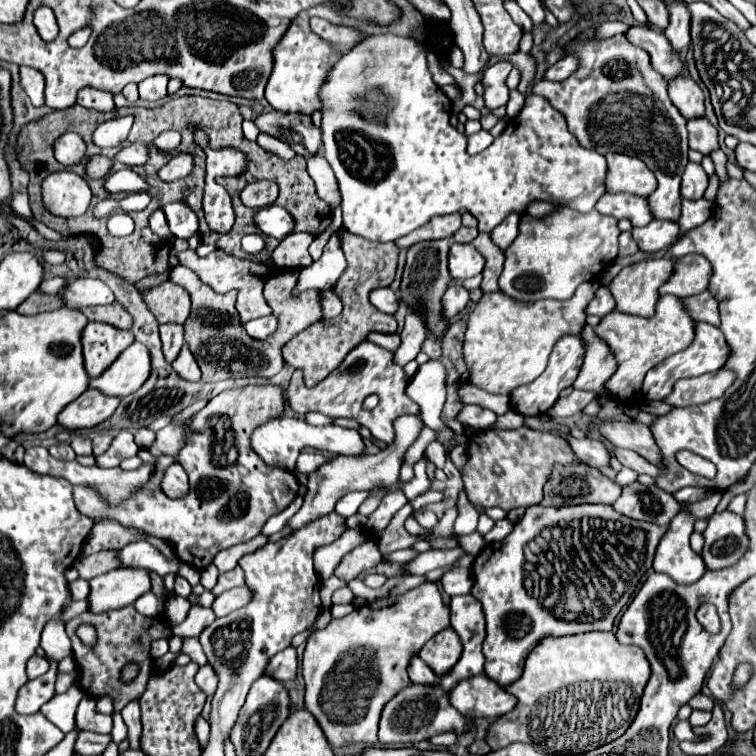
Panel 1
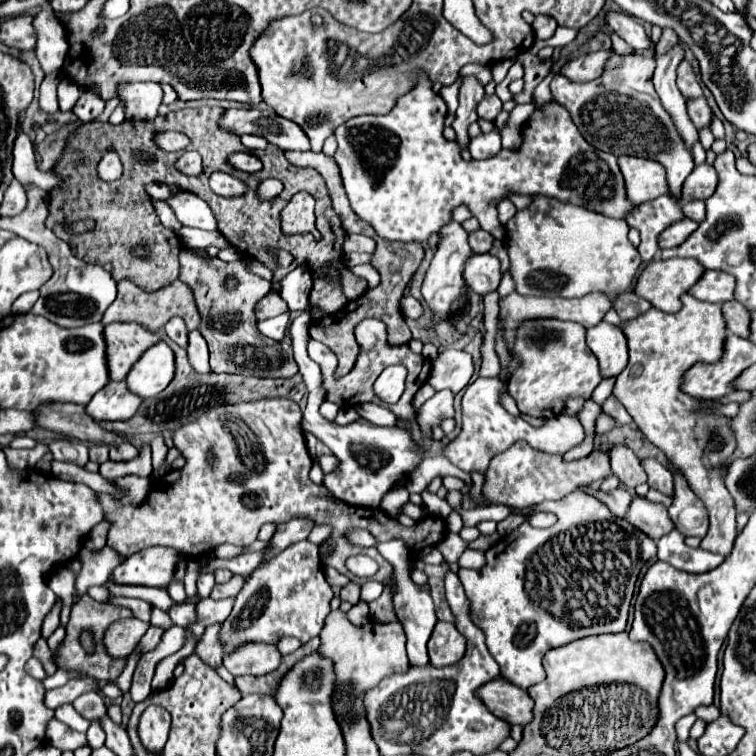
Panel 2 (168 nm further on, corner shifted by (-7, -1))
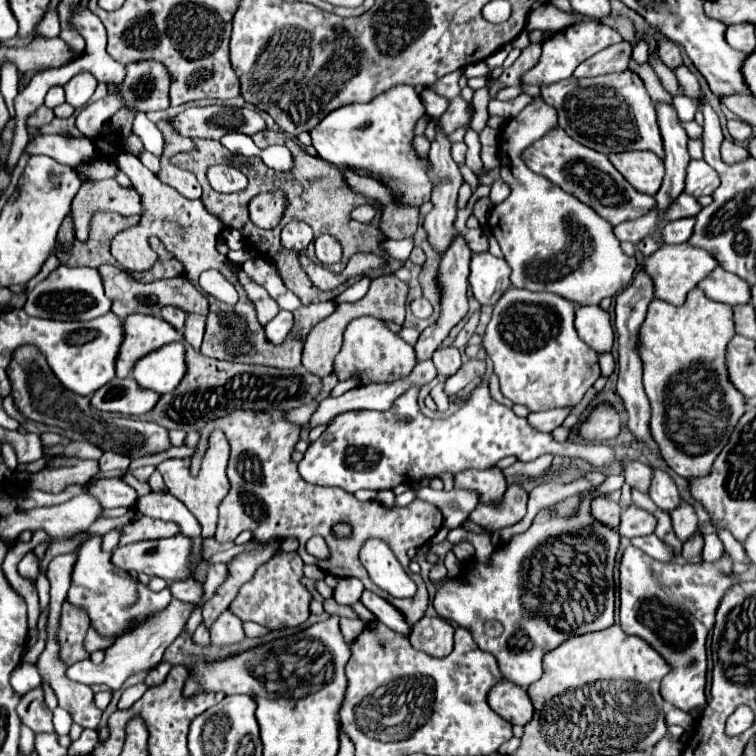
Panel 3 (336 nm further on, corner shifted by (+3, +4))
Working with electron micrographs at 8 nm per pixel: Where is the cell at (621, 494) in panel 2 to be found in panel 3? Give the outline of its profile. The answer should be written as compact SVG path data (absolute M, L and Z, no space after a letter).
M595 498L591 504L591 510L593 510L593 516L605 522L607 526L613 526L613 528L619 526L619 516L621 516L619 502L613 502L609 498Z

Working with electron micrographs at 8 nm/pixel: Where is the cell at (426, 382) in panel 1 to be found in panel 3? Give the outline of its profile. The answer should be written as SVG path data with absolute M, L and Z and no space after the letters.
M453 346L449 348L437 348L431 356L435 368L437 368L437 374L439 376L453 376L459 368L461 368L461 352Z

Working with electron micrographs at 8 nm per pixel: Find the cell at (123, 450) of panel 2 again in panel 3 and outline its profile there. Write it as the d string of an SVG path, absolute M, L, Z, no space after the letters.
M105 452L105 454L99 458L101 472L125 470L125 468L129 468L129 464L131 464L131 458L129 458L129 456L123 456L123 454L117 454L117 452Z

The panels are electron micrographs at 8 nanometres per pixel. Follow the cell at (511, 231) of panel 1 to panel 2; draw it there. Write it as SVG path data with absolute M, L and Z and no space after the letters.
M503 199L503 201L499 201L499 207L497 207L497 211L499 211L499 221L505 225L515 213L517 213L517 209L515 209L515 205L509 201L509 199Z

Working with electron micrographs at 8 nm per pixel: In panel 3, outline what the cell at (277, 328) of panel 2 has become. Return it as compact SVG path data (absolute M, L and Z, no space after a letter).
M281 310L273 320L269 320L265 324L265 334L267 334L269 342L281 344L285 340L285 336L291 332L291 328L293 328L293 314Z

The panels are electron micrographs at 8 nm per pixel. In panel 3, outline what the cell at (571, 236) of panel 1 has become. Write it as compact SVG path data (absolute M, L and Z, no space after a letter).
M535 96L531 104L527 104L509 124L501 130L499 158L501 158L501 178L511 188L511 194L505 202L497 204L489 216L489 228L497 238L507 264L511 266L511 284L515 288L537 290L537 292L553 292L573 302L581 304L599 304L603 298L613 298L633 280L635 258L629 258L613 234L613 226L603 220L595 210L575 200L571 194L561 192L561 188L553 186L547 178L531 172L523 162L523 150L545 136L551 128L557 126L557 112L553 106L545 104L541 96Z

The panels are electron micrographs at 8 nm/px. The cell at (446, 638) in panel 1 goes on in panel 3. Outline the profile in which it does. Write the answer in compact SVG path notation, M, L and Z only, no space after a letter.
M423 616L409 634L411 646L429 656L443 658L453 650L453 626L445 618Z

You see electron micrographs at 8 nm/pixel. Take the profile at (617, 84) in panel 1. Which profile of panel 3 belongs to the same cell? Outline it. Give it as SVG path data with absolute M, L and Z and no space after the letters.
M633 70L603 74L595 78L567 78L541 86L541 98L559 114L559 126L577 142L603 152L651 150L665 158L663 138L657 126L655 104L647 94L643 80Z

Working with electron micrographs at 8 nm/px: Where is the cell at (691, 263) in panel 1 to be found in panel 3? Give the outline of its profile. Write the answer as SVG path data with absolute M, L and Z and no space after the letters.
M717 266L709 276L705 276L697 288L707 294L711 300L725 304L747 304L749 302L749 284L737 278L735 274Z

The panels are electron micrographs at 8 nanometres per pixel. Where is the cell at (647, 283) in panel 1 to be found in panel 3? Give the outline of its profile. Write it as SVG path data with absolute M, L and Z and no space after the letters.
M663 244L655 254L651 254L649 258L645 258L645 262L643 262L641 268L653 280L655 298L665 300L665 302L669 302L673 306L681 306L685 302L687 292L693 290L697 286L697 282L701 278L705 278L717 266L719 266L717 260L709 252L705 252L701 248L693 248L689 244L677 244L677 246Z

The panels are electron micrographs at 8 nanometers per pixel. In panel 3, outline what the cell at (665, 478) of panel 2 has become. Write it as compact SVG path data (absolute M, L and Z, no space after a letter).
M655 468L655 472L653 472L651 486L649 486L649 496L665 512L671 512L681 502L673 478L665 470L659 470L659 468Z

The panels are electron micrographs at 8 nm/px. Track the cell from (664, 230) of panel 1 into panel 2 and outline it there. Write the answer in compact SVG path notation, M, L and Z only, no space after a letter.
M683 219L671 227L667 227L661 235L659 235L659 247L667 249L667 247L677 247L681 245L695 229L699 227L699 223L691 221L691 219Z

